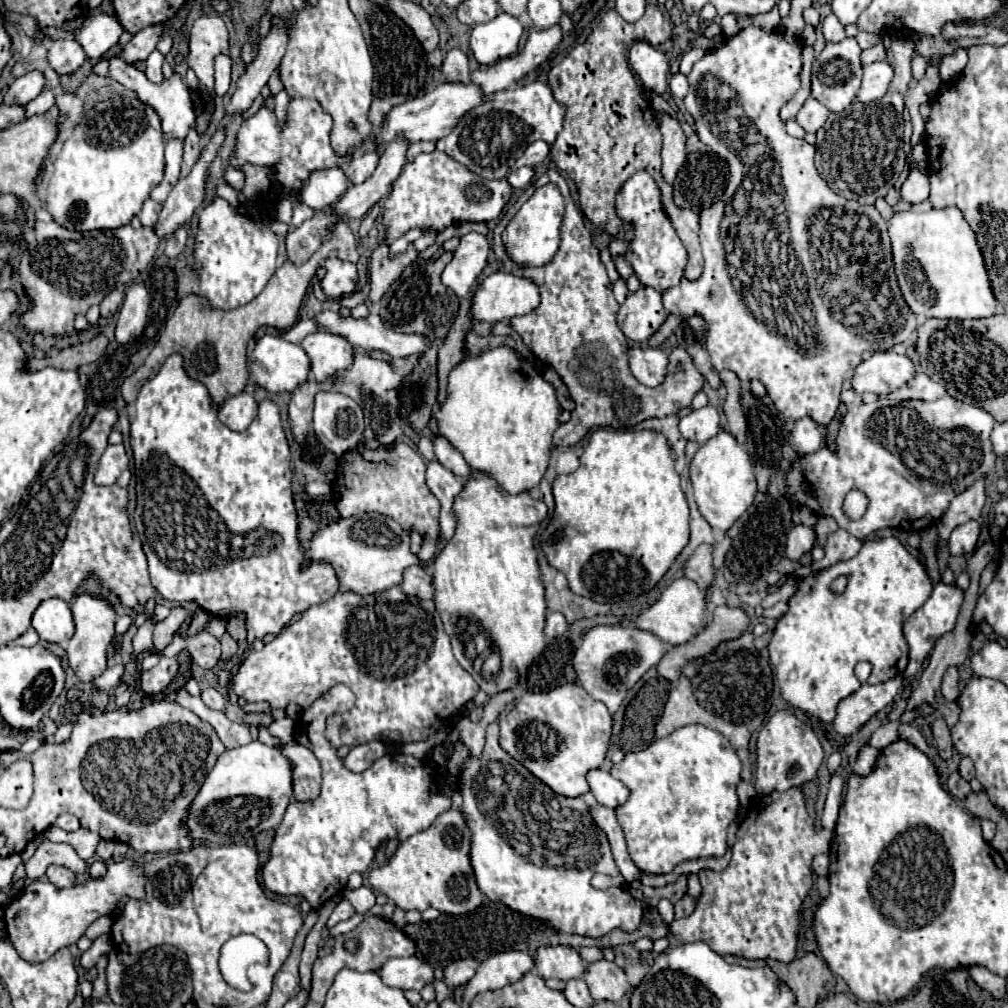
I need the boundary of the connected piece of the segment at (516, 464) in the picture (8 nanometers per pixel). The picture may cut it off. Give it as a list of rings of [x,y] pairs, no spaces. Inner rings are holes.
[[[497,346],[475,358],[467,358],[457,368],[453,368],[449,374],[447,400],[437,410],[435,418],[439,424],[439,434],[445,436],[463,454],[465,462],[475,472],[487,472],[487,476],[491,476],[505,492],[519,494],[539,486],[547,470],[551,438],[559,426],[559,414],[561,406],[557,402],[553,384],[549,384],[541,372],[517,350],[509,346]]]

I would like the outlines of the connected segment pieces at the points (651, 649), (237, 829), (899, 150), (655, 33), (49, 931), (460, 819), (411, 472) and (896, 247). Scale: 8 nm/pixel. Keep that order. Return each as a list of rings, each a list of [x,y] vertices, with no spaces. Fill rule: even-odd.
[[[595,626],[585,636],[581,646],[575,650],[573,666],[577,670],[581,686],[599,702],[603,702],[611,714],[617,712],[627,692],[635,682],[653,666],[659,664],[667,652],[665,644],[653,634],[631,626]]]
[[[255,740],[247,746],[225,750],[219,756],[189,808],[187,826],[195,840],[207,840],[213,844],[249,842],[251,836],[277,828],[291,800],[291,760],[287,760],[279,748]]]
[[[883,36],[883,44],[887,48],[887,62],[895,70],[889,92],[881,100],[873,100],[871,104],[863,104],[857,100],[843,112],[833,112],[817,130],[815,166],[819,170],[819,176],[835,194],[853,198],[859,204],[875,204],[877,198],[883,198],[895,186],[899,174],[905,168],[903,110],[905,94],[909,90],[909,82],[913,80],[911,60],[919,52],[917,46],[907,38]]]
[[[649,4],[645,10],[645,16],[637,22],[625,22],[615,10],[607,10],[603,20],[599,22],[599,26],[591,32],[591,36],[587,38],[587,42],[579,44],[577,48],[573,48],[565,60],[561,60],[557,66],[551,68],[549,72],[549,86],[553,88],[555,98],[561,104],[567,104],[567,114],[563,120],[563,130],[559,132],[555,144],[553,144],[553,162],[555,166],[577,184],[579,190],[579,206],[585,214],[585,218],[601,232],[609,234],[609,236],[617,236],[621,232],[629,230],[629,224],[619,220],[617,212],[615,212],[615,196],[619,192],[619,188],[635,174],[641,170],[647,170],[653,180],[657,182],[661,196],[663,196],[663,212],[667,212],[673,228],[677,230],[679,238],[683,240],[687,252],[689,252],[689,262],[685,268],[685,276],[689,280],[697,280],[703,272],[703,258],[701,258],[701,248],[699,248],[699,238],[697,238],[697,214],[691,212],[689,208],[677,208],[673,201],[673,190],[671,186],[661,178],[661,132],[659,125],[653,114],[645,114],[651,108],[651,104],[643,96],[641,90],[637,86],[637,82],[633,80],[633,72],[629,68],[629,46],[625,42],[637,42],[637,40],[645,40],[651,42],[653,46],[663,44],[665,40],[669,40],[673,36],[673,26],[669,20],[665,20],[665,16],[653,6]]]
[[[125,858],[121,862],[109,862],[107,872],[99,878],[89,878],[85,884],[75,884],[71,888],[55,888],[46,879],[35,880],[29,884],[21,898],[11,902],[5,910],[7,934],[19,956],[27,962],[45,962],[59,948],[75,944],[85,928],[101,916],[111,914],[125,898],[143,900],[145,896],[143,866],[133,858]]]
[[[447,810],[435,822],[399,844],[395,856],[385,866],[369,874],[373,890],[383,892],[403,910],[427,910],[429,906],[445,914],[467,914],[483,904],[483,892],[471,868],[471,830],[461,810]]]
[[[377,442],[359,444],[345,454],[345,466],[337,480],[337,510],[341,516],[361,516],[365,512],[381,512],[397,520],[407,532],[417,528],[421,534],[439,538],[439,500],[425,484],[425,460],[407,444],[381,446]]]
[[[933,208],[927,212],[899,212],[889,220],[889,236],[893,244],[893,260],[895,260],[895,272],[897,280],[903,292],[903,298],[911,312],[923,314],[927,318],[987,318],[997,314],[999,302],[995,300],[991,278],[983,260],[983,252],[979,250],[979,244],[975,240],[975,232],[971,232],[971,226],[967,220],[963,220],[963,214],[959,208]]]

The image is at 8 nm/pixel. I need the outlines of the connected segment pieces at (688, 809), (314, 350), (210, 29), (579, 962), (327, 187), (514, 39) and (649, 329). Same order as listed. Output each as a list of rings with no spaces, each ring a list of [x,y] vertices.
[[[701,724],[677,728],[667,738],[655,740],[649,748],[625,754],[621,764],[613,764],[611,774],[631,790],[629,800],[615,812],[625,832],[629,854],[641,872],[667,874],[685,860],[721,858],[725,854],[727,828],[735,820],[739,808],[737,784],[741,782],[741,760],[721,732]]]
[[[317,330],[309,334],[301,346],[311,358],[311,374],[317,382],[351,368],[351,360],[355,358],[355,346],[347,344],[343,336],[335,336],[333,332]]]
[[[201,16],[195,20],[189,36],[189,56],[187,64],[197,74],[201,84],[207,88],[207,94],[213,96],[213,74],[215,74],[215,56],[219,52],[229,54],[229,34],[219,16]]]
[[[545,946],[535,954],[535,968],[541,978],[559,978],[571,980],[581,978],[587,970],[581,954],[569,946]]]
[[[325,168],[315,170],[311,176],[303,182],[303,188],[299,190],[299,198],[303,204],[307,204],[313,210],[325,210],[327,206],[335,204],[343,192],[351,188],[351,182],[347,180],[347,174],[343,168]]]
[[[499,12],[491,22],[477,24],[471,32],[471,52],[481,66],[491,66],[517,52],[523,26],[515,16]]]
[[[639,288],[627,294],[619,306],[617,324],[621,332],[633,342],[647,342],[665,322],[667,312],[661,304],[661,294],[655,288]]]

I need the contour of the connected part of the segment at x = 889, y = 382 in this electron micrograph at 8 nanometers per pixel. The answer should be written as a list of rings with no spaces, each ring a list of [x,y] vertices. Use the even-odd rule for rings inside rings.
[[[893,350],[875,352],[863,360],[851,378],[855,392],[873,392],[887,396],[889,392],[899,390],[915,376],[915,366],[909,356],[897,354]]]

